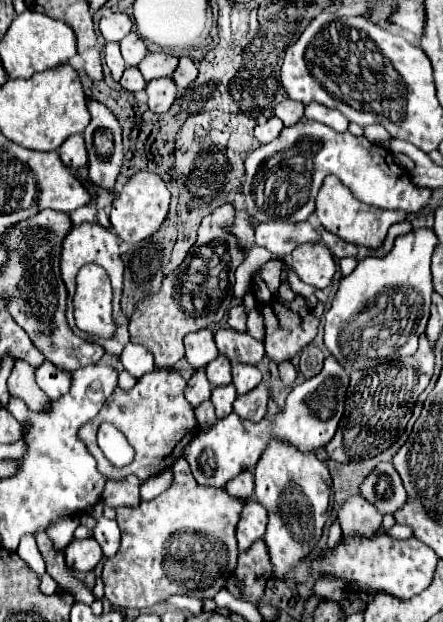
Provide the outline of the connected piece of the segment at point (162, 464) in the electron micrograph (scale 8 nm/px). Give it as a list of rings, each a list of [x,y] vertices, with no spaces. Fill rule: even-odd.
[[[156,368],[154,372],[142,376],[130,392],[116,388],[114,394],[108,398],[106,406],[100,410],[98,418],[94,418],[94,422],[88,422],[86,426],[82,426],[80,438],[86,442],[90,454],[94,454],[94,458],[98,462],[98,470],[102,470],[102,474],[106,474],[106,478],[122,480],[130,474],[136,474],[140,480],[148,480],[150,476],[156,476],[156,474],[168,470],[182,456],[184,448],[198,432],[196,414],[194,414],[192,404],[184,398],[184,388],[186,388],[186,380],[178,372]],[[102,422],[114,424],[128,438],[130,446],[136,452],[132,464],[118,468],[102,454],[102,450],[96,442],[96,432]]]

